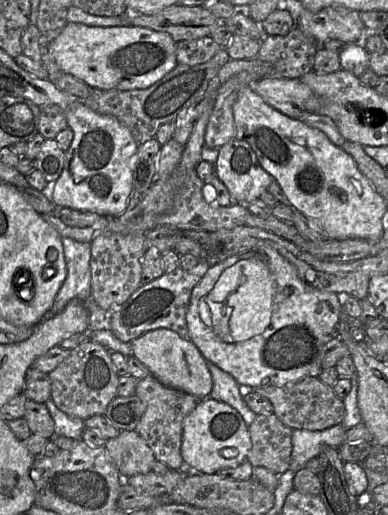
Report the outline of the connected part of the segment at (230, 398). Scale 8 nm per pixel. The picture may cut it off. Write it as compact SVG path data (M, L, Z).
M206 360L206 365L213 382L209 398L223 402L234 408L242 416L246 426L249 428L257 414L249 409L243 400L243 396L253 392L253 389L251 387L240 386L229 373L224 372L212 362Z

